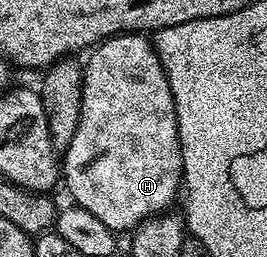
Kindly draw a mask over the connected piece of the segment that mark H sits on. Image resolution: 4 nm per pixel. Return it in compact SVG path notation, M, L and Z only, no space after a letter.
M125 32L116 34L113 38L107 38L105 42L100 43L87 55L88 63L83 63L82 69L84 79L82 80L82 112L78 116L78 128L74 132L74 140L62 151L62 182L68 185L68 194L73 203L86 212L98 216L106 228L113 232L131 232L136 229L140 223L148 218L153 218L155 214L165 213L172 201L177 201L178 195L182 190L182 179L184 176L184 165L182 164L182 148L180 147L180 133L178 132L178 120L176 119L176 109L174 108L174 96L170 92L170 84L166 80L166 72L162 68L162 60L156 54L155 45L148 42L143 33Z

